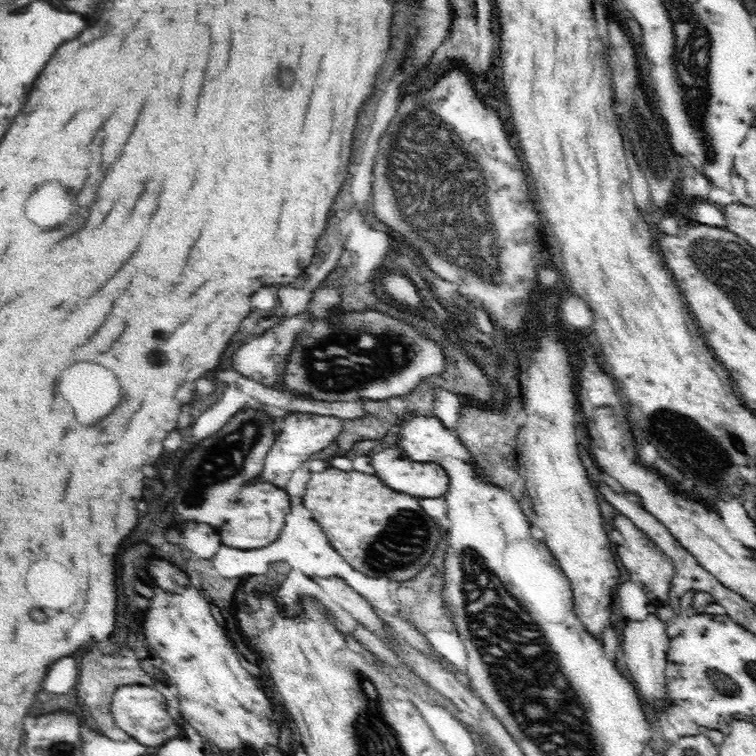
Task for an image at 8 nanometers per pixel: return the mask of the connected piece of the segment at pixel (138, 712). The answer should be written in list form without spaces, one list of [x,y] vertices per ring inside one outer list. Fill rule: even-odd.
[[[124,685],[113,692],[111,698],[111,715],[116,724],[125,730],[130,737],[146,746],[159,748],[166,740],[176,738],[181,725],[166,710],[166,699],[153,687],[144,685]]]

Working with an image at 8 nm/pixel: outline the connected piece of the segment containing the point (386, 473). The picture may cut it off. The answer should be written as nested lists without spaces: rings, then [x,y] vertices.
[[[370,446],[371,465],[375,468],[375,475],[387,487],[416,498],[444,497],[449,485],[447,472],[434,462],[414,461],[402,454],[398,447]]]

